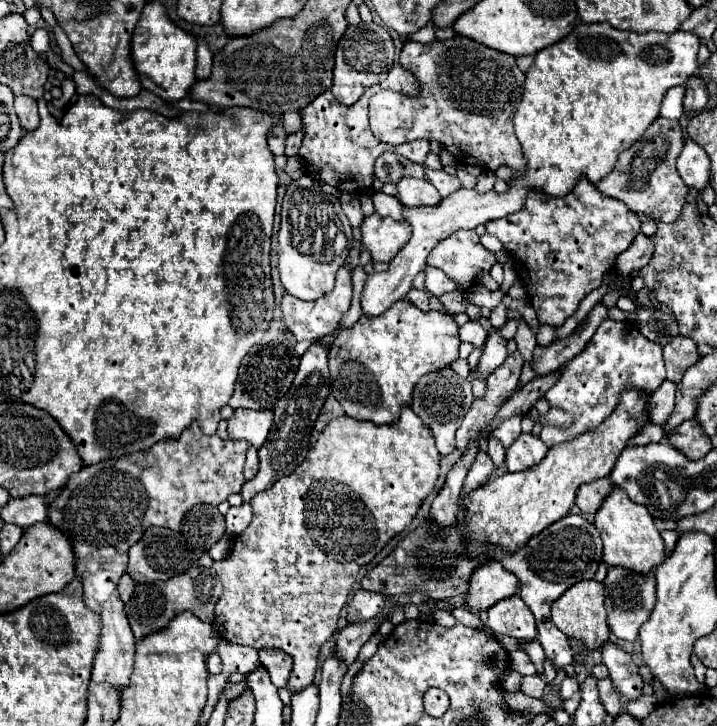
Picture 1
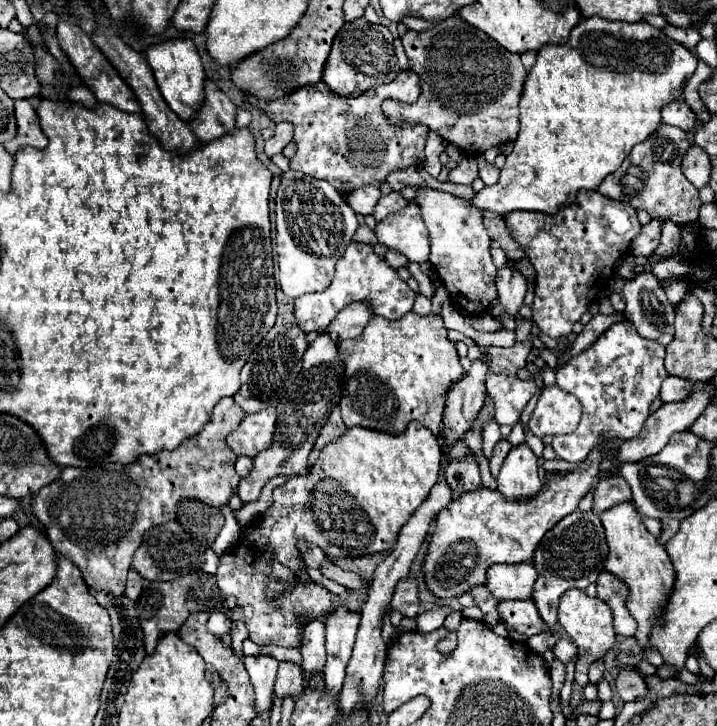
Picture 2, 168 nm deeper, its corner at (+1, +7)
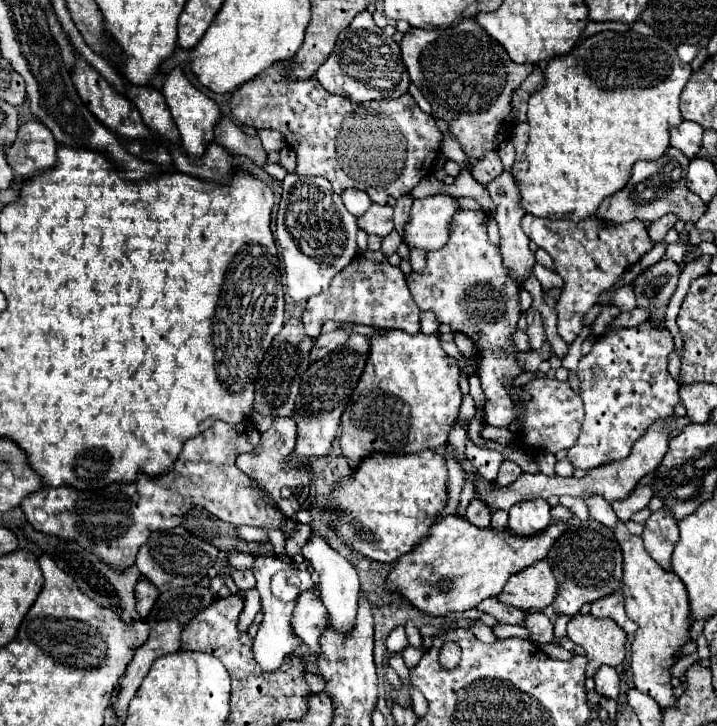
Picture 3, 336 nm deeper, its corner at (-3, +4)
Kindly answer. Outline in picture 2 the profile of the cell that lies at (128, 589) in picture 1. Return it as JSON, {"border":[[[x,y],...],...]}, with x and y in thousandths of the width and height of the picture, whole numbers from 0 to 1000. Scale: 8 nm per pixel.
{"border":[[[181,784],[181,787],[179,787],[179,800],[176,800],[176,814],[173,814],[173,820],[187,828],[187,825],[195,822],[198,809],[201,809],[201,798],[198,798],[187,784]]]}

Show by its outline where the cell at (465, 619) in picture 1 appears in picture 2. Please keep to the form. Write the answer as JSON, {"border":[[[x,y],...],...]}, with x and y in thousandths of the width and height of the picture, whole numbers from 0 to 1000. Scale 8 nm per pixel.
{"border":[[[611,836],[611,839],[603,839],[603,842],[594,842],[594,844],[583,847],[583,850],[580,850],[583,869],[586,869],[586,872],[597,872],[597,869],[611,866],[611,864],[619,858],[622,847],[628,847],[630,842],[633,842],[630,836]]]}

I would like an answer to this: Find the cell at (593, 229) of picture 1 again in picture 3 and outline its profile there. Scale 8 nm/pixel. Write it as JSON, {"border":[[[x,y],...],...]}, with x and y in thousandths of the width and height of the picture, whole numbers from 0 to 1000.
{"border":[[[734,295],[728,300],[728,317],[742,333],[748,333],[750,342],[759,342],[770,353],[775,375],[789,388],[781,413],[775,419],[778,460],[789,468],[789,474],[798,474],[801,466],[809,460],[812,438],[831,419],[834,408],[851,399],[868,383],[868,377],[912,339],[912,333],[901,320],[898,306],[893,303],[848,311],[837,309],[837,303],[831,303],[828,298],[812,306],[798,306],[798,303],[748,300]]]}

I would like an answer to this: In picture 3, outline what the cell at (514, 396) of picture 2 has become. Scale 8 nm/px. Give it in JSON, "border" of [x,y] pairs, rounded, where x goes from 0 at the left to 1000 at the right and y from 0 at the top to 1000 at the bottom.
{"border":[[[636,292],[628,311],[628,333],[619,342],[596,350],[594,369],[566,380],[575,410],[586,427],[605,430],[616,446],[625,446],[633,457],[650,460],[664,471],[664,518],[669,521],[678,545],[678,579],[686,587],[709,587],[717,579],[717,567],[714,548],[703,537],[700,521],[717,521],[731,512],[720,496],[725,482],[714,474],[714,460],[720,457],[722,438],[728,433],[725,391],[709,380],[697,353],[697,339],[689,339],[681,331],[675,292]]]}

